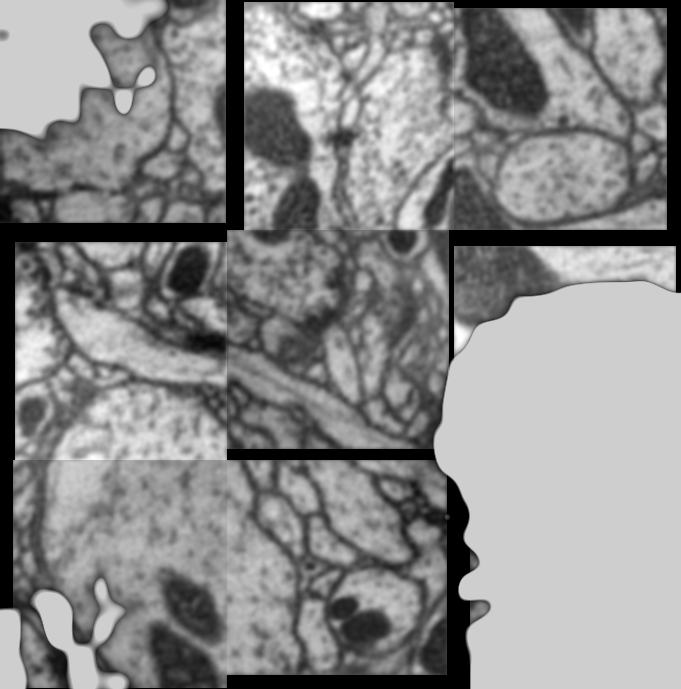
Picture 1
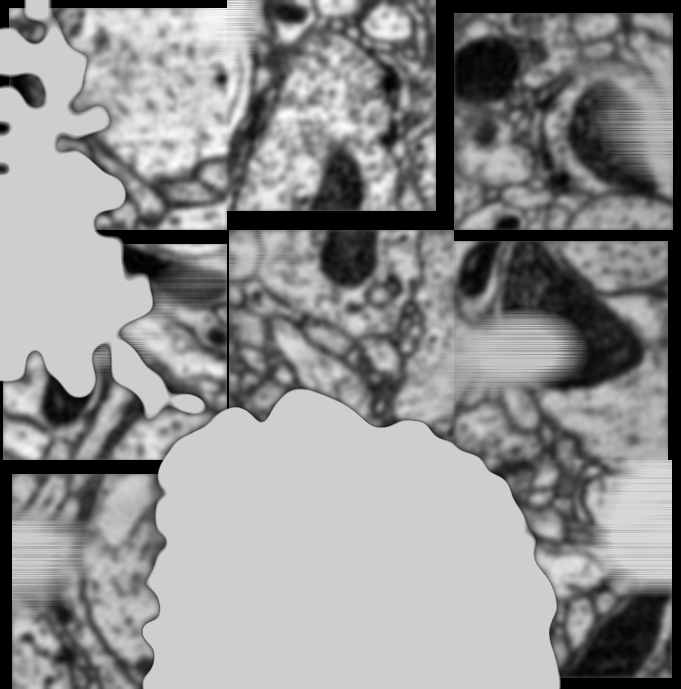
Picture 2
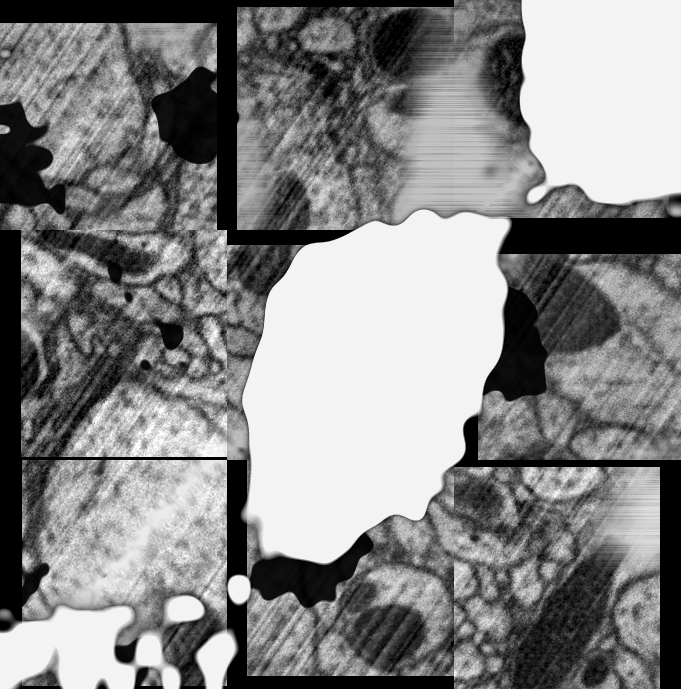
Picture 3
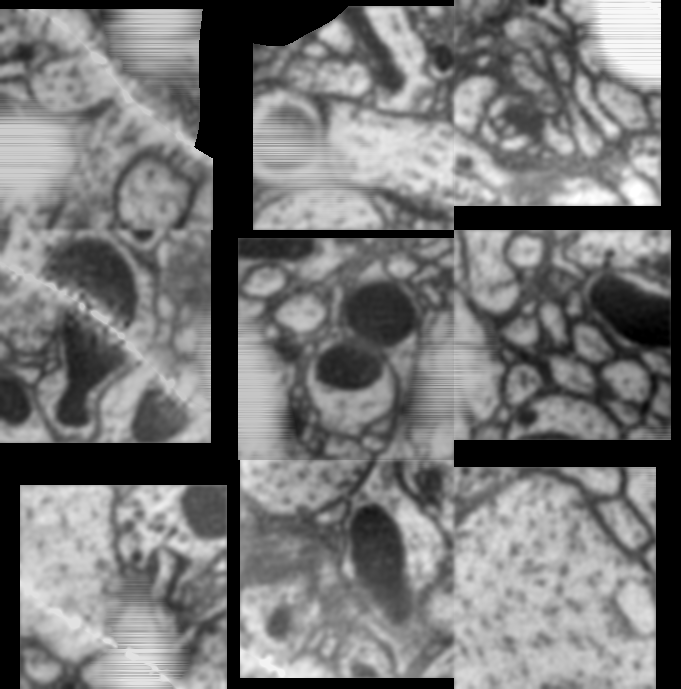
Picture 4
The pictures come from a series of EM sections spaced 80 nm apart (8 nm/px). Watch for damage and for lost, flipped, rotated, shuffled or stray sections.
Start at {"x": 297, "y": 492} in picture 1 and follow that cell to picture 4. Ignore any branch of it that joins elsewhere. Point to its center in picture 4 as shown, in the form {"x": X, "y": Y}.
{"x": 646, "y": 485}

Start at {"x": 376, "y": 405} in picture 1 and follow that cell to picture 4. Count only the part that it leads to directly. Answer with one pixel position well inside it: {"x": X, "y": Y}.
{"x": 526, "y": 252}

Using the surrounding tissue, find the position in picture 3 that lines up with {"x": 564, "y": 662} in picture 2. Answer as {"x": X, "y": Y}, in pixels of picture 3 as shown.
{"x": 513, "y": 637}

